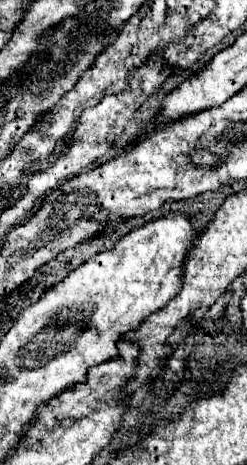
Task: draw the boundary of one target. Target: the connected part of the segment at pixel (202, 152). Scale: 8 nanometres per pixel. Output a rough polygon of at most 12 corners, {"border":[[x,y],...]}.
{"border":[[196,149],[192,161],[198,167],[218,165],[208,149]]}

